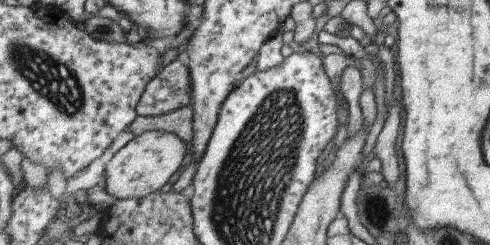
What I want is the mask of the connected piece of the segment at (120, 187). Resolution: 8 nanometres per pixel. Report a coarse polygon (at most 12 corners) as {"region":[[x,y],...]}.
{"region":[[134,136],[105,162],[105,193],[143,198],[181,166],[185,144]]}

